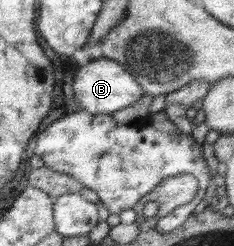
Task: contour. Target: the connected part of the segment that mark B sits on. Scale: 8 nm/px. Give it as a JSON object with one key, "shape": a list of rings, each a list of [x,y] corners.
{"shape":[[[97,58],[85,66],[79,67],[73,81],[73,95],[81,103],[81,109],[97,114],[112,114],[115,111],[133,105],[142,98],[145,91],[136,79],[113,59]]]}

